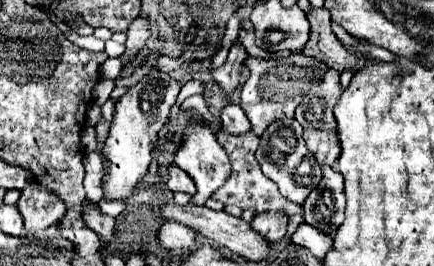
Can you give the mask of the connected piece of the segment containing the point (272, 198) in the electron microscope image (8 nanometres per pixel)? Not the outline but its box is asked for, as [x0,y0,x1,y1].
[212,132,302,216]

